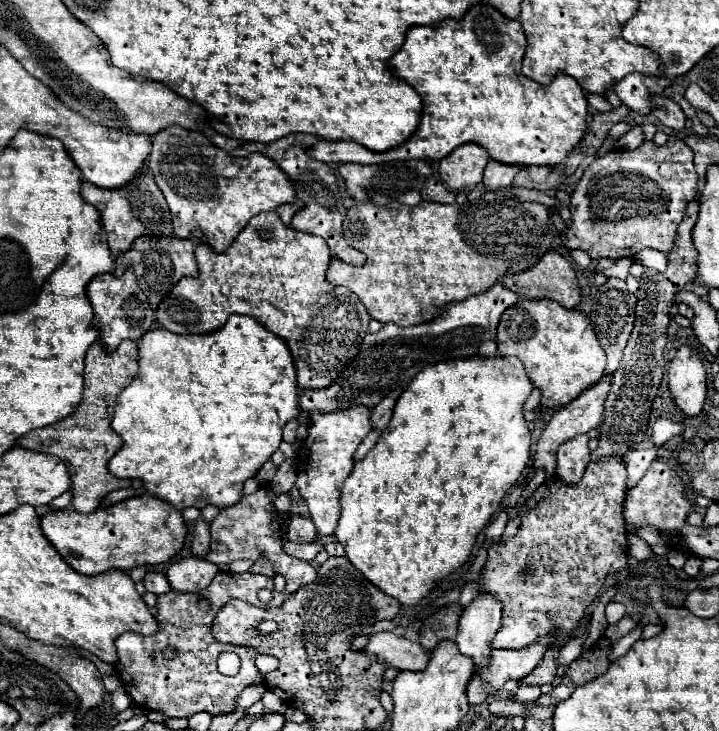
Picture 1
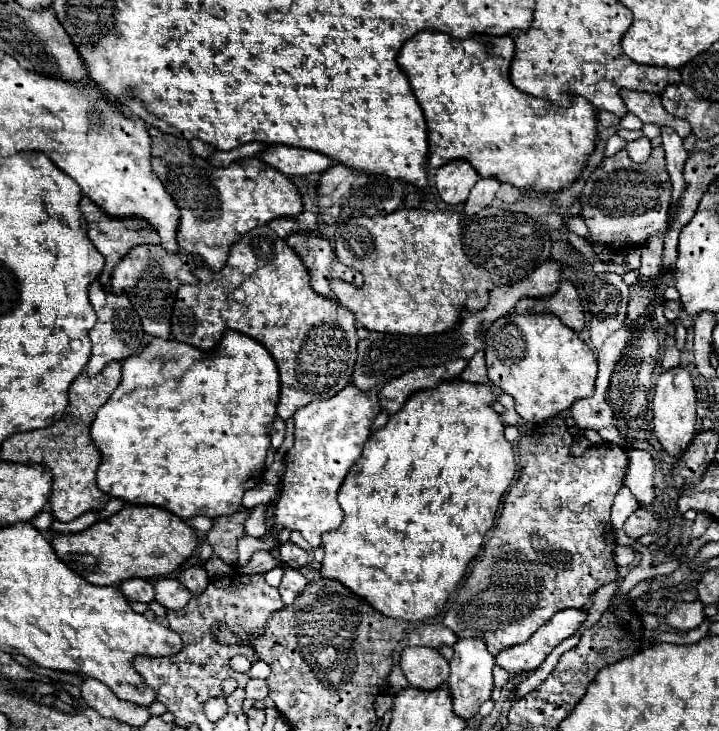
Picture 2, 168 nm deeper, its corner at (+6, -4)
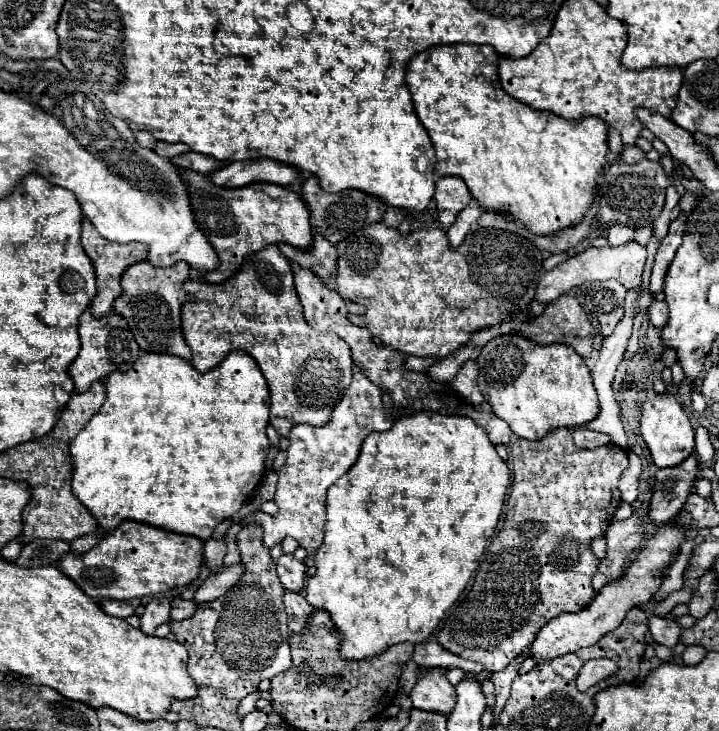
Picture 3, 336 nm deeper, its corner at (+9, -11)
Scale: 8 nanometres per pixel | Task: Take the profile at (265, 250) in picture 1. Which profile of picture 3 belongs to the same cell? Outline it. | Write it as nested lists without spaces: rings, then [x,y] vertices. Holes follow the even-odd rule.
[[[267,245],[261,251],[249,255],[241,263],[241,269],[227,281],[209,285],[205,281],[187,279],[185,291],[195,295],[195,301],[187,301],[183,305],[181,327],[183,327],[183,339],[187,341],[193,353],[191,363],[197,371],[203,373],[217,367],[231,351],[245,351],[257,361],[267,379],[271,391],[271,425],[281,437],[287,437],[291,433],[291,427],[299,423],[309,423],[319,427],[329,421],[337,397],[341,397],[341,391],[345,393],[347,387],[351,385],[353,377],[351,349],[347,347],[347,343],[343,343],[343,339],[339,339],[339,335],[317,333],[311,327],[307,327],[307,321],[303,319],[301,301],[293,287],[291,265],[281,255],[277,245]]]

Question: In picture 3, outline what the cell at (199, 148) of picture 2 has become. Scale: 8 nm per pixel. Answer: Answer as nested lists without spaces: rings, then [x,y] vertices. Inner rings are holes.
[[[159,141],[159,143],[157,143],[157,147],[155,147],[155,151],[157,151],[161,157],[173,159],[175,155],[187,153],[187,151],[191,151],[191,149],[189,149],[185,143],[163,143],[163,141]]]

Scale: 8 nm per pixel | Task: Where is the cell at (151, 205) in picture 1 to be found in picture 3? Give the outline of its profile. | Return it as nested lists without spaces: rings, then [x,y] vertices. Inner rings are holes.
[[[83,219],[81,245],[83,245],[85,253],[91,257],[93,267],[95,267],[95,273],[97,273],[97,295],[95,295],[95,299],[93,299],[93,303],[91,303],[91,313],[93,313],[95,317],[103,317],[103,315],[107,315],[107,313],[113,309],[113,301],[121,295],[121,285],[119,285],[121,273],[123,273],[131,263],[145,261],[145,259],[147,259],[147,245],[135,243],[133,247],[129,247],[129,245],[111,243],[111,241],[107,241],[107,239],[103,239],[103,237],[95,231],[95,227],[91,227],[91,221],[89,221],[89,219]]]

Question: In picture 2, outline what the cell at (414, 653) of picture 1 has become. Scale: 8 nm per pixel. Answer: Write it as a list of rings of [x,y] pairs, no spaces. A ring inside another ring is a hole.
[[[424,646],[406,648],[400,656],[400,668],[404,670],[410,686],[420,690],[436,690],[450,676],[448,660],[442,658],[438,650]]]

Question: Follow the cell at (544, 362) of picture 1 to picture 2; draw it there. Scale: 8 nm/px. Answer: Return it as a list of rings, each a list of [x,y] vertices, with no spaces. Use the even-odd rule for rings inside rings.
[[[508,314],[498,318],[486,332],[486,368],[490,382],[510,394],[516,412],[532,424],[568,410],[576,400],[590,398],[596,380],[594,352],[566,328],[554,314]]]

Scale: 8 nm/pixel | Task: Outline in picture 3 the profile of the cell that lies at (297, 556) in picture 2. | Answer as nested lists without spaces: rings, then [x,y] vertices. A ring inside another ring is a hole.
[[[281,555],[277,559],[277,575],[289,591],[301,591],[305,587],[305,571],[305,563],[297,561],[293,555]]]

